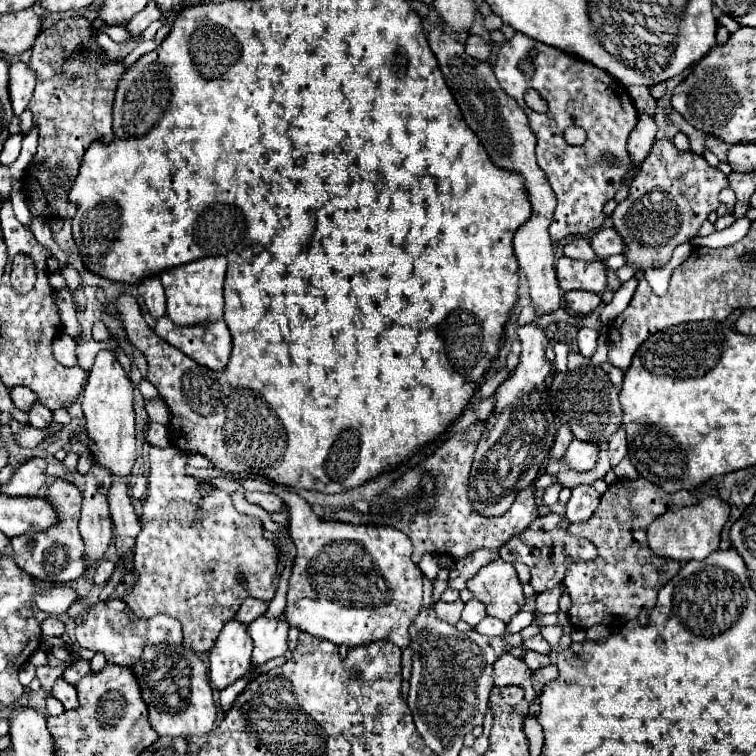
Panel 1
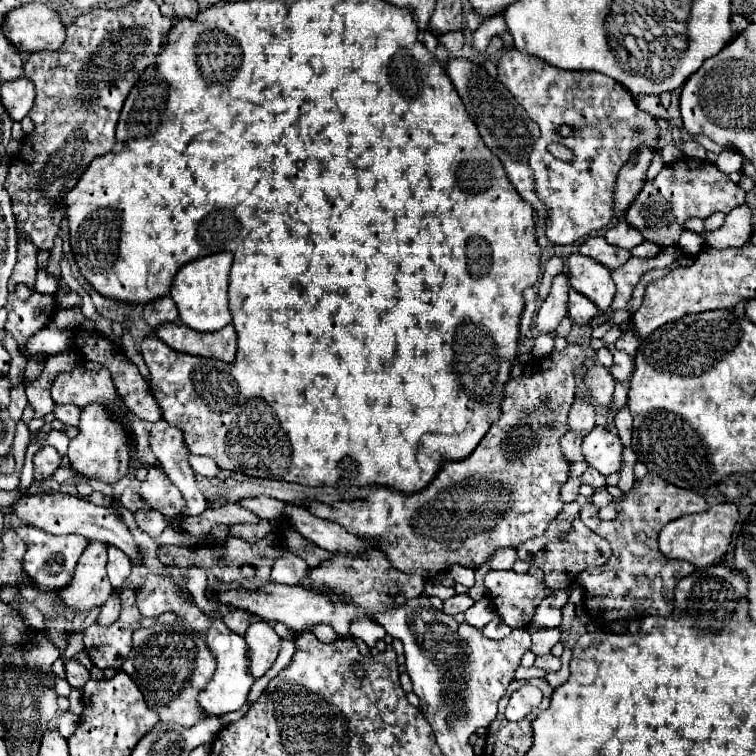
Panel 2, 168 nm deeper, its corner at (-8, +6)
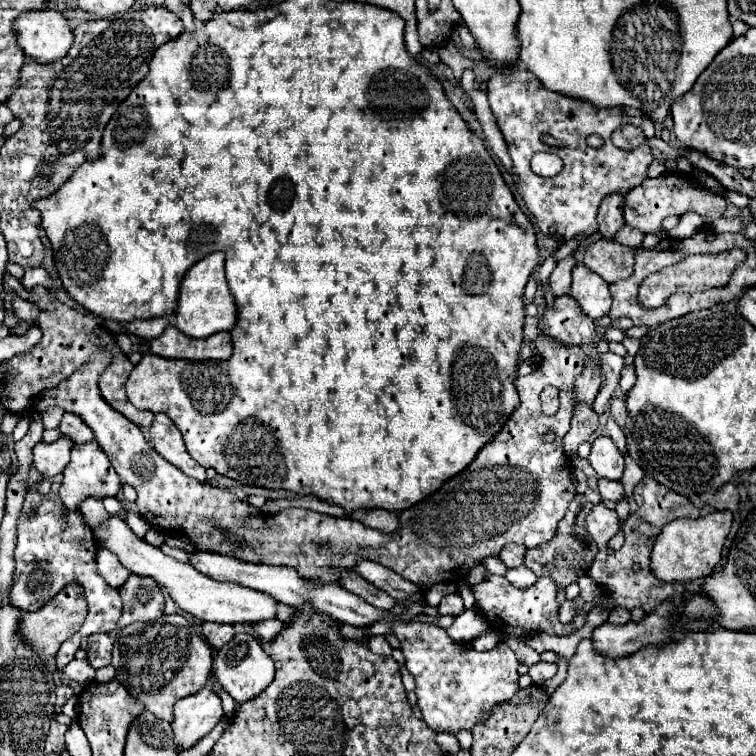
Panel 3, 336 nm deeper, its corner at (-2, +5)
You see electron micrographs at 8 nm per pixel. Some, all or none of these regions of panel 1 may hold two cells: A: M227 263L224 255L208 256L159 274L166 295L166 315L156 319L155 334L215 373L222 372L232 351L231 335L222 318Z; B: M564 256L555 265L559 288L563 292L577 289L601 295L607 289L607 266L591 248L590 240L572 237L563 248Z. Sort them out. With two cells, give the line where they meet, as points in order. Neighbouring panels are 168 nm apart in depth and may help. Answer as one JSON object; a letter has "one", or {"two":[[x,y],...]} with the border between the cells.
{"A":{"two":[[165,315],[177,324],[184,325],[198,324],[221,318]]},"B":{"two":[[564,256],[582,260],[598,259]]}}

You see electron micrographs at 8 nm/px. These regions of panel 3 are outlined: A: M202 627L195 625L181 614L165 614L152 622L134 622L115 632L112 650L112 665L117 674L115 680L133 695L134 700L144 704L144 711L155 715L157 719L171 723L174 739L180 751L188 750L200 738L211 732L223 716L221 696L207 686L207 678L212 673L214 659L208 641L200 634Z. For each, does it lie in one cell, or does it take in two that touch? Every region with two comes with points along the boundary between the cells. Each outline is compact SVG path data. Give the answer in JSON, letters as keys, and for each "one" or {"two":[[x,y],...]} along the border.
{"A":{"two":[[206,686],[195,693],[182,697],[174,704],[171,722]]}}

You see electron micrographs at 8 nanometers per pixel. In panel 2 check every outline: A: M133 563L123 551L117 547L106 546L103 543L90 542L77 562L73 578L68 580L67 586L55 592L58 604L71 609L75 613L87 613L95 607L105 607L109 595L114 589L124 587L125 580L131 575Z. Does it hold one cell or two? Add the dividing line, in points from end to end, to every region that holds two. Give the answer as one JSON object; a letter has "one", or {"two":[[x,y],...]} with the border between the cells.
{"A":{"two":[[107,546],[105,571],[106,577],[113,589]]}}

